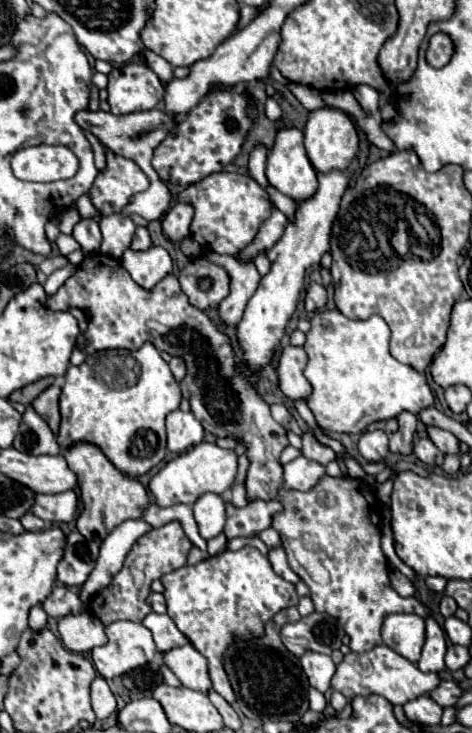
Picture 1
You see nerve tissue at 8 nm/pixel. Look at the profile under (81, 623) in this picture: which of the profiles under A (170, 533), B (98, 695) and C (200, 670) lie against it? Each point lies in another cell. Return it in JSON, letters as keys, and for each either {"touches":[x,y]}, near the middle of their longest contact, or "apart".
{"A":{"touches":[96,617]},"B":"apart","C":"apart"}

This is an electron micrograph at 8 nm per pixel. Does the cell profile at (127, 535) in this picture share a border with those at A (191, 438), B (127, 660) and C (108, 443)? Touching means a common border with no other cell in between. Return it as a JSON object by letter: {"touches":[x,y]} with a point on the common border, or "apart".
{"A":"apart","B":"apart","C":"apart"}

